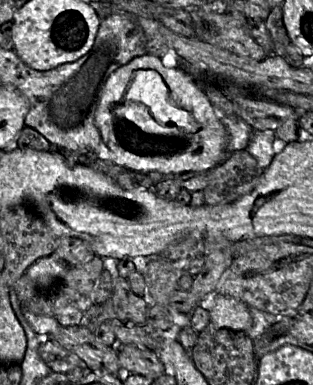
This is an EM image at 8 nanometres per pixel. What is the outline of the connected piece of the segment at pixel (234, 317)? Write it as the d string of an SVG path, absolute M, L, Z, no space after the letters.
M221 294L214 295L209 316L210 324L234 331L246 332L252 324L249 307L244 302Z

